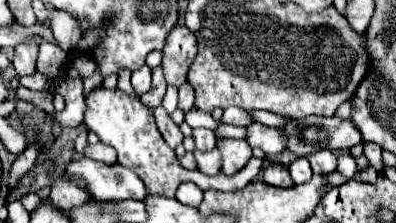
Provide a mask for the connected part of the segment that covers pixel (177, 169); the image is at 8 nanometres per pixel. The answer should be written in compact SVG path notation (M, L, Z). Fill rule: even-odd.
M96 88L88 94L84 94L86 98L86 112L84 112L84 124L88 126L88 130L96 132L100 142L112 146L118 152L118 164L130 168L132 172L136 172L142 182L146 184L148 194L160 194L160 196L174 196L176 188L182 182L194 182L196 186L200 186L200 190L222 190L222 192L232 192L232 190L240 190L244 188L248 182L252 182L256 178L256 174L260 172L264 160L256 160L252 158L248 162L246 168L242 168L238 174L226 176L222 172L218 172L216 176L206 176L198 170L186 170L180 166L176 154L172 148L168 148L168 144L160 138L160 132L156 128L152 110L148 106L144 106L140 102L140 98L136 96L128 96L126 92L114 88Z

